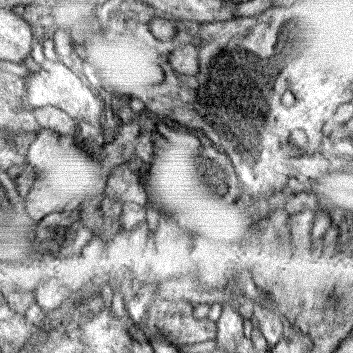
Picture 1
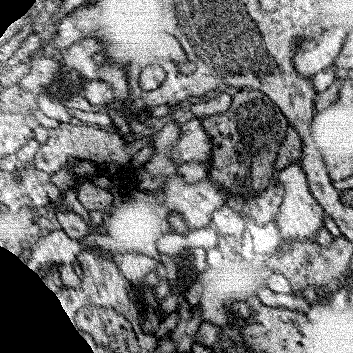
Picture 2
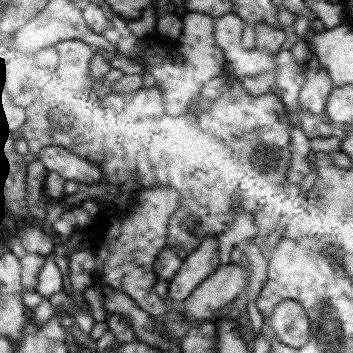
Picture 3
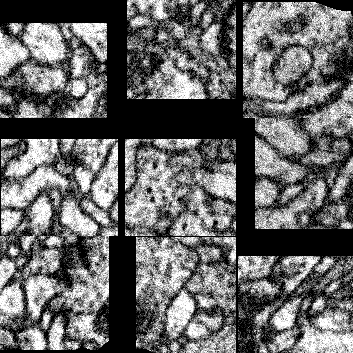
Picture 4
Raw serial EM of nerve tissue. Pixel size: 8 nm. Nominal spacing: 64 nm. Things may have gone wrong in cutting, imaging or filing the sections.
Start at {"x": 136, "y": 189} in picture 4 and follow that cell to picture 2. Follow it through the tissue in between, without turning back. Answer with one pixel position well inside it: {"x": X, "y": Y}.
{"x": 247, "y": 143}

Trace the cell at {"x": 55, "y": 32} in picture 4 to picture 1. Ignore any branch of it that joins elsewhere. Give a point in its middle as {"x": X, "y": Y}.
{"x": 3, "y": 35}

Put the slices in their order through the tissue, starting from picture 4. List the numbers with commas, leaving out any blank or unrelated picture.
4, 3, 2, 1

